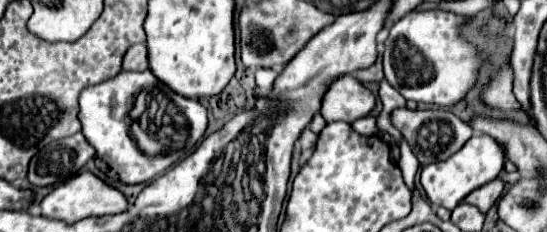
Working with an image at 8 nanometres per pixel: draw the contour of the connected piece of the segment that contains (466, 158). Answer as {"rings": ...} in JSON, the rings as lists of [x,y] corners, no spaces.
{"rings":[[[488,134],[472,136],[468,144],[448,160],[426,164],[420,174],[420,184],[432,206],[444,206],[448,210],[454,210],[456,204],[460,204],[474,188],[480,188],[494,180],[504,170],[504,162],[506,162],[504,146],[498,140],[494,140]]]}

